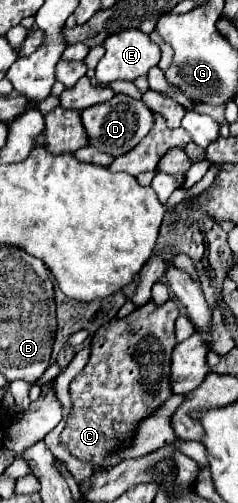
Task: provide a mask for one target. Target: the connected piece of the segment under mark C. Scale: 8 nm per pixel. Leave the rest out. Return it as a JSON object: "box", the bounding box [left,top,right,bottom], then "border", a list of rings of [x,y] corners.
{"box":[61,300,179,464],"border":[[[149,300],[143,308],[131,312],[125,318],[113,318],[103,324],[91,338],[91,358],[87,366],[75,376],[73,384],[69,384],[71,392],[71,412],[67,416],[67,424],[61,432],[61,444],[81,462],[101,464],[107,456],[117,452],[119,446],[127,446],[135,434],[137,424],[153,414],[169,396],[169,368],[171,368],[171,352],[175,342],[175,320],[179,316],[175,300],[167,300],[165,304],[155,304]]]}

